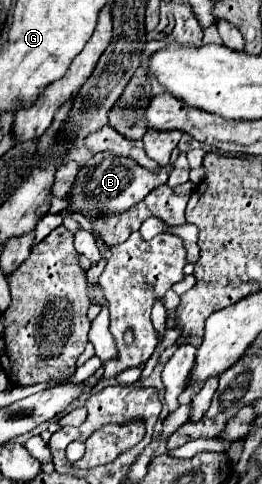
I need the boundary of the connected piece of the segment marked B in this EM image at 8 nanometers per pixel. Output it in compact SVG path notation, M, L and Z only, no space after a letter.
M176 147L171 154L170 163L172 165L160 165L158 171L150 171L150 169L138 165L134 159L116 157L110 153L98 153L80 169L74 191L68 197L68 203L74 211L84 213L88 219L94 219L94 215L102 215L102 213L108 215L110 211L126 211L134 203L140 203L150 191L154 191L156 187L160 187L168 181L168 175L170 175L168 167L174 167L179 154L180 150Z

